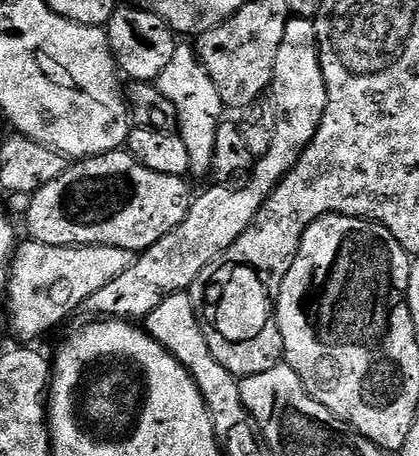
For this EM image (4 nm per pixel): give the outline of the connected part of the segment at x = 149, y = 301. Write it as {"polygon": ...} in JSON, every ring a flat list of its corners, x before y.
{"polygon":[[291,17,284,29,284,41,280,41,280,53,276,53,276,69,272,84,272,102,276,113,276,133,272,145,253,164,254,180,247,187,233,191,230,185,210,187,202,196,191,202,188,213,176,229,172,229,163,239,156,241,147,251,135,258,134,264,116,281,108,281,104,289,96,289,92,297,83,301,80,311,90,321,97,319,125,319,142,321,168,297,189,292,190,286,230,248,252,225,256,213,264,201,276,189,276,185,304,153,306,146,316,137,322,124,324,109,328,101,326,82,322,72,322,62,318,52,318,38,313,18]]}

